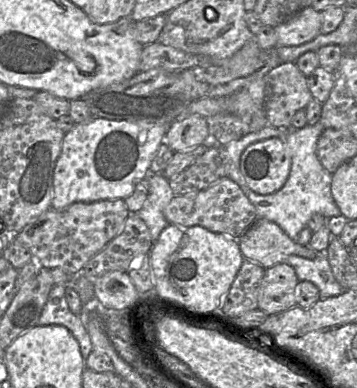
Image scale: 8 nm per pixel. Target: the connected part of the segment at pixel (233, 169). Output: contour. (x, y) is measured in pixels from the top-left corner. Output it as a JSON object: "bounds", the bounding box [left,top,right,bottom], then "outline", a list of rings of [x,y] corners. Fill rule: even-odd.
{"bounds":[225,119,341,240],"outline":[[[321,119],[314,125],[307,124],[301,129],[277,129],[269,124],[262,129],[249,133],[239,140],[230,142],[225,146],[228,156],[227,177],[236,182],[254,205],[258,218],[277,223],[291,238],[296,240],[300,232],[307,227],[314,214],[321,214],[325,218],[341,215],[331,190],[332,175],[320,162],[317,155],[317,145],[320,135],[324,131]],[[272,137],[284,138],[291,157],[291,170],[284,186],[277,192],[261,195],[251,190],[241,173],[240,159],[244,150],[251,144]]]}

